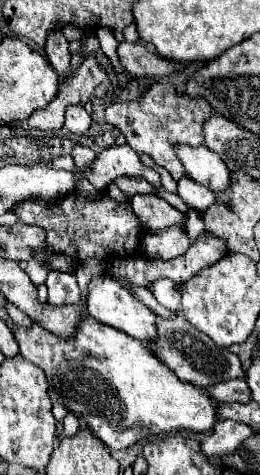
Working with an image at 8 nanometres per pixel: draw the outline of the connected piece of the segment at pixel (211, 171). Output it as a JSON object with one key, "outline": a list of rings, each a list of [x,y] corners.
{"outline":[[[177,146],[175,152],[181,158],[187,174],[193,176],[195,182],[199,182],[211,190],[229,188],[231,170],[225,166],[223,160],[219,160],[219,156],[213,150],[209,150],[205,146],[199,146],[199,148]]]}

